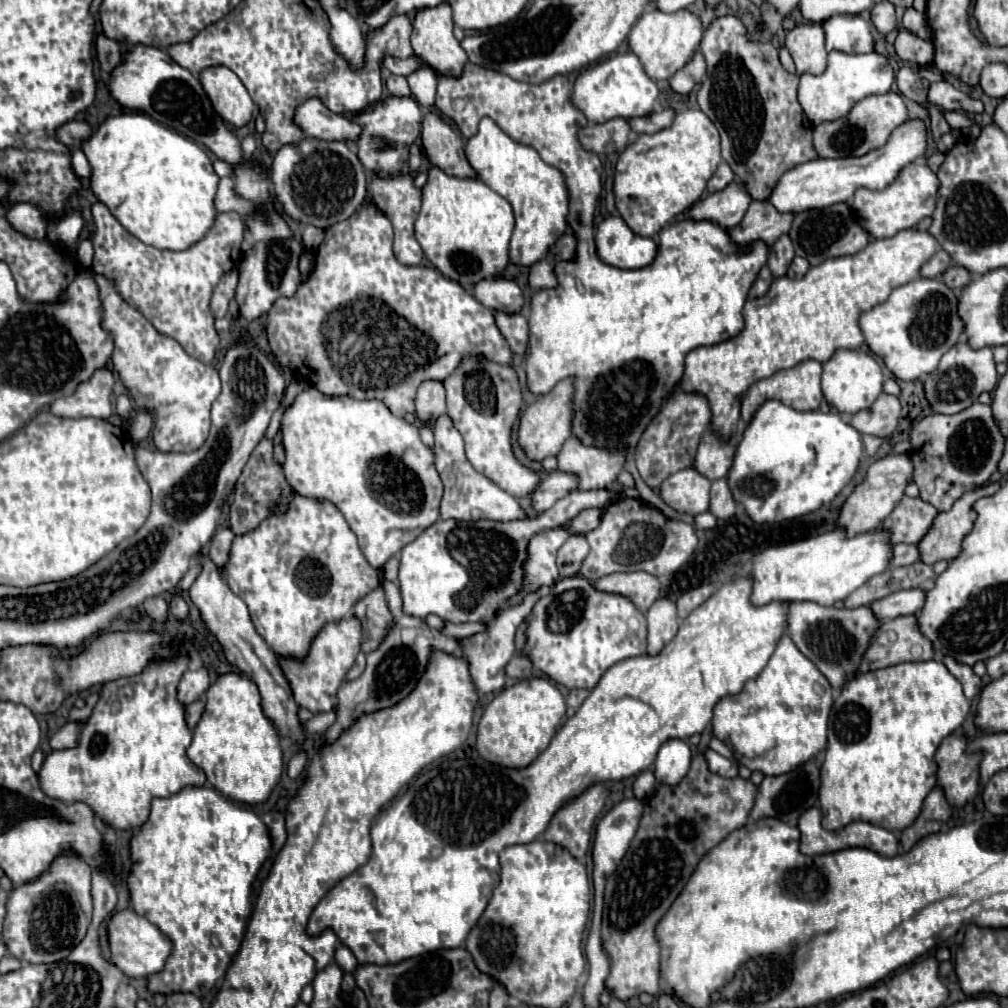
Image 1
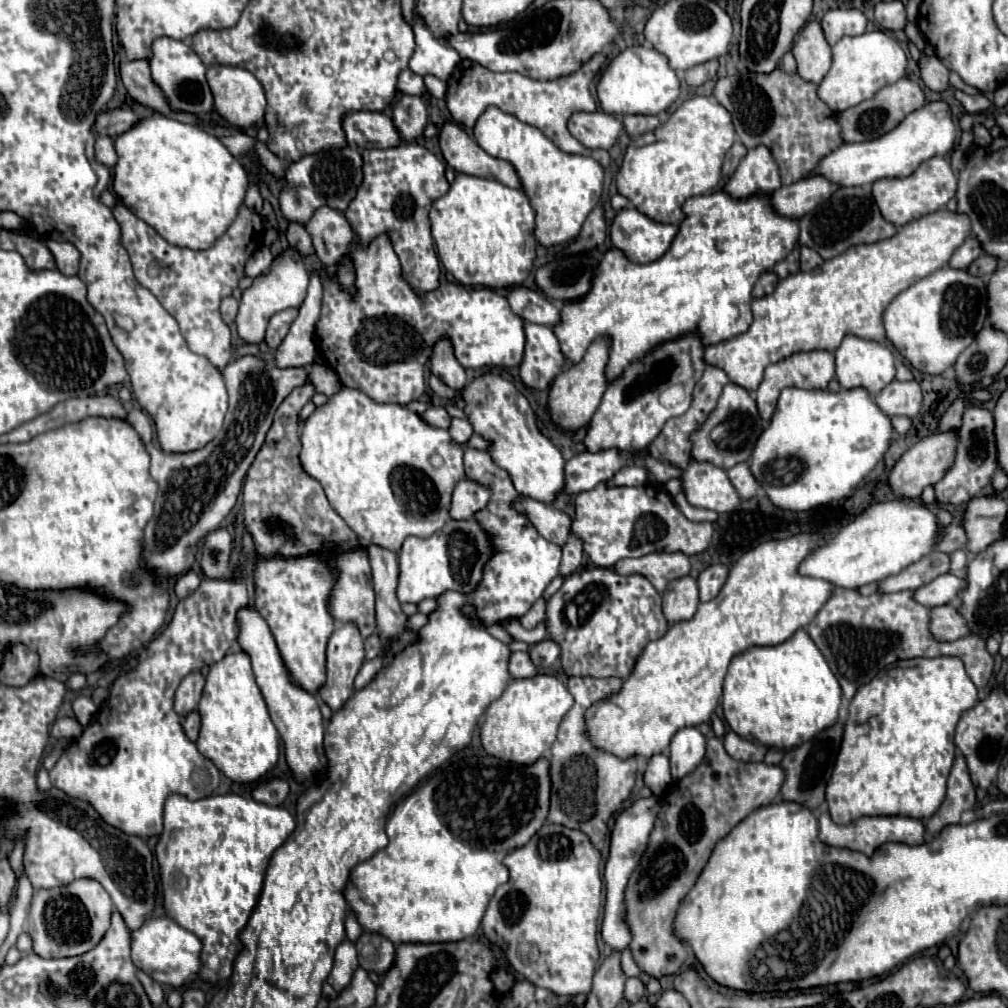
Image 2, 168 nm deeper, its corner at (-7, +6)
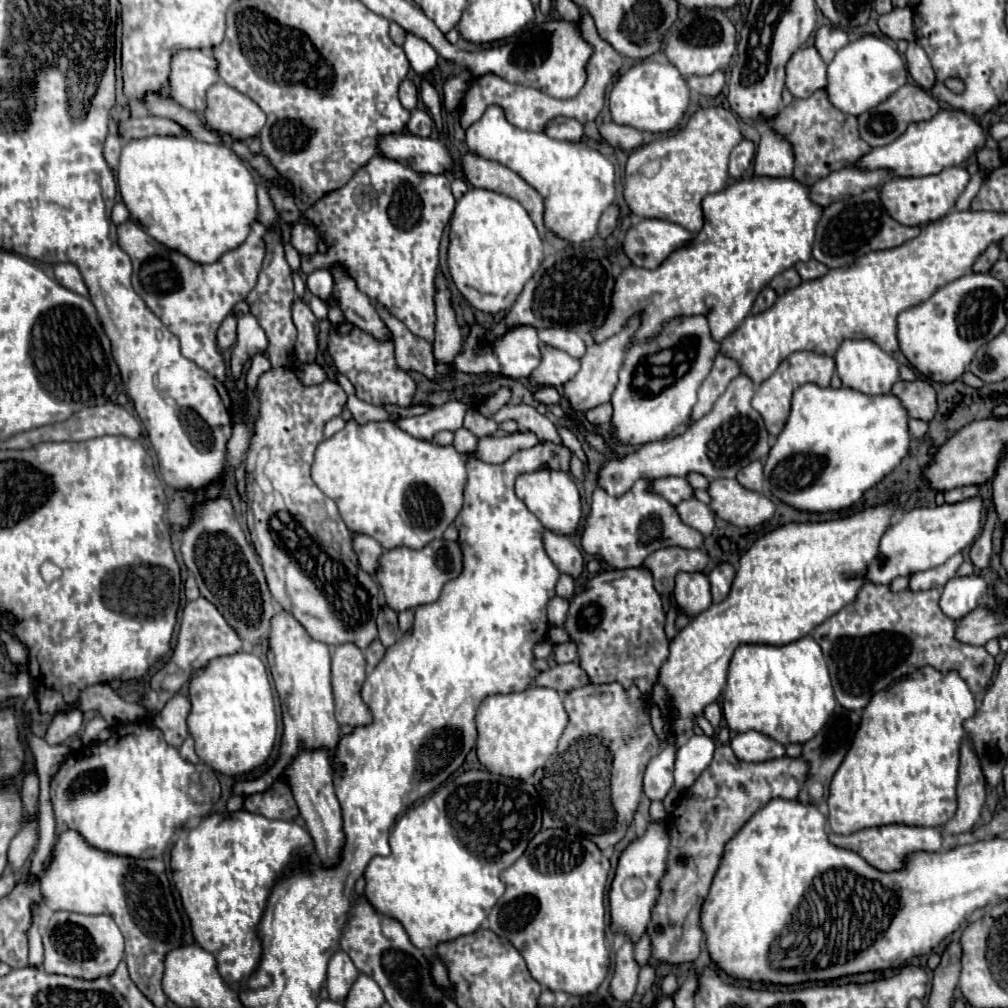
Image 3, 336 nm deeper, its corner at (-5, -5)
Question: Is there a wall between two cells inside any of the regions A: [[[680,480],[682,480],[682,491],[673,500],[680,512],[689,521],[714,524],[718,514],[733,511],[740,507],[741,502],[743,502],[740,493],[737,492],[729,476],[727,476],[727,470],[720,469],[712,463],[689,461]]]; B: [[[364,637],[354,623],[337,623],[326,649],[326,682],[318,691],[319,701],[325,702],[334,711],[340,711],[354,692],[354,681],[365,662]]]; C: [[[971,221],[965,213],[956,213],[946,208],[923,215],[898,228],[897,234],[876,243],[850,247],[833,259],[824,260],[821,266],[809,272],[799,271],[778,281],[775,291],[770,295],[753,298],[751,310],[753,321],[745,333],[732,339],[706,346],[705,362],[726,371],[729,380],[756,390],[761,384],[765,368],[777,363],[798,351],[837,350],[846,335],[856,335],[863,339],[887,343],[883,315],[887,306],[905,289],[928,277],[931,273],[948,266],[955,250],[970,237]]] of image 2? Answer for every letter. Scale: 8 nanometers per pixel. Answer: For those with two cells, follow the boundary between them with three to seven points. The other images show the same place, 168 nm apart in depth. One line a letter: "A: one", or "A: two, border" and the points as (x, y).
A: two, border (683, 490), (685, 498), (691, 504), (709, 508), (717, 514)
B: one
C: one

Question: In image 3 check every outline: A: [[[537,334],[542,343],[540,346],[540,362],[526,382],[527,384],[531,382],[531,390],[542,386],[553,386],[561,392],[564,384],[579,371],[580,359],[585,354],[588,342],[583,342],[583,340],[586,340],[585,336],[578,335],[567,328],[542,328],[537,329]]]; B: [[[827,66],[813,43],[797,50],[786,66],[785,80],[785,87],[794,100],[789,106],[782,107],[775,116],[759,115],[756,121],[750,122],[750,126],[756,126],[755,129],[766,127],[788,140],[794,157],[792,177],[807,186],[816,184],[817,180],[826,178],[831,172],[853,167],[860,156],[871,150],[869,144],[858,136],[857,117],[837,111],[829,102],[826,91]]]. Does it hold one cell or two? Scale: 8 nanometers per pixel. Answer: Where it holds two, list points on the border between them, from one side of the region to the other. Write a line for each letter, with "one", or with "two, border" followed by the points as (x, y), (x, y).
A: two, border (542, 343), (558, 347), (579, 359)
B: two, border (825, 89), (817, 89), (808, 96), (794, 98)

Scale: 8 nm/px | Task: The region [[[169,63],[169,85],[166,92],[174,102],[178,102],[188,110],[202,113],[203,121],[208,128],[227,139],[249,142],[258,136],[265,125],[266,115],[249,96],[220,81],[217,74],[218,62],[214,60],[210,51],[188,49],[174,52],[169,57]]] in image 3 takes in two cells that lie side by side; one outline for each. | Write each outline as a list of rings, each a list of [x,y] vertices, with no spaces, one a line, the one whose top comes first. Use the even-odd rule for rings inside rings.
[[[188,49],[174,52],[169,57],[170,74],[168,97],[188,110],[206,111],[206,92],[220,81],[217,60],[210,51]]]
[[[218,81],[207,89],[206,111],[202,113],[202,118],[210,130],[215,130],[227,139],[244,142],[258,136],[266,121],[266,115],[255,101],[223,81]]]

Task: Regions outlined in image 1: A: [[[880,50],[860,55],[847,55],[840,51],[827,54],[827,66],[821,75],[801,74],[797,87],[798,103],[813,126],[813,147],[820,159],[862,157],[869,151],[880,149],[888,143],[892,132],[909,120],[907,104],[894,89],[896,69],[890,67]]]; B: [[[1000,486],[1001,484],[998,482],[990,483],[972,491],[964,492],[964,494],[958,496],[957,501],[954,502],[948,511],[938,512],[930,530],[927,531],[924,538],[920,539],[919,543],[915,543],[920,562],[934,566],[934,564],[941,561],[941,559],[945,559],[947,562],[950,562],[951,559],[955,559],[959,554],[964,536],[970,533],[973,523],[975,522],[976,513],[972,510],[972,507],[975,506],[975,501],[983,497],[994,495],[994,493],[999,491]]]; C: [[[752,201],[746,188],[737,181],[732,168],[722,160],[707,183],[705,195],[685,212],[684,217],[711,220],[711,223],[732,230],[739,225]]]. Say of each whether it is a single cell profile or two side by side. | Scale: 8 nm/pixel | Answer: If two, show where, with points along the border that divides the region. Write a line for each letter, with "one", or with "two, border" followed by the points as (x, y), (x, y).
A: two, border (893, 89), (881, 94), (864, 96), (843, 117), (813, 126)
B: one
C: two, border (736, 180), (720, 190), (705, 195)

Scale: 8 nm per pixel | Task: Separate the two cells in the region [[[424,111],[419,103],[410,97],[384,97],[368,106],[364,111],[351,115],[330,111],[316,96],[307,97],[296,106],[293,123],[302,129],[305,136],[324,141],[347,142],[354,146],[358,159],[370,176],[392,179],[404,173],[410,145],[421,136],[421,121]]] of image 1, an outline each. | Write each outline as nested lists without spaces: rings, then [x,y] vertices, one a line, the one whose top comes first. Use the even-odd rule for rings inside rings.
[[[384,95],[381,100],[368,106],[364,111],[349,115],[349,118],[355,120],[361,127],[359,139],[356,139],[352,146],[368,175],[377,176],[380,179],[392,179],[404,173],[409,158],[408,149],[421,136],[423,114],[422,107],[413,96]]]
[[[316,96],[307,97],[296,106],[293,123],[302,129],[305,136],[324,141],[355,142],[361,127],[349,115],[330,111]]]

